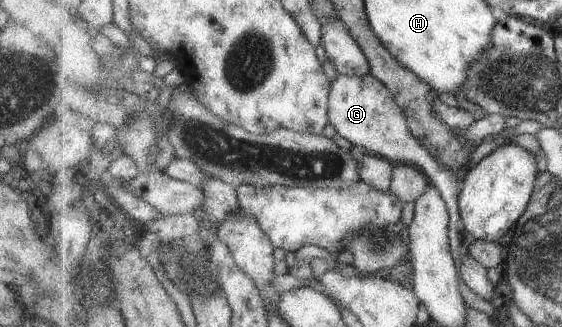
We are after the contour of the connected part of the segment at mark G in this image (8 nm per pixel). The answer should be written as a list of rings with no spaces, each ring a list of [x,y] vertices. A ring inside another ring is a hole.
[[[337,73],[334,81],[331,82],[330,89],[330,123],[336,132],[348,140],[353,146],[362,147],[365,151],[376,152],[381,157],[386,157],[393,163],[411,164],[420,167],[430,178],[434,186],[438,187],[450,211],[450,234],[453,254],[461,260],[462,245],[459,241],[462,239],[464,230],[464,220],[459,207],[459,196],[463,185],[463,180],[472,167],[476,166],[482,158],[492,154],[496,148],[510,144],[511,136],[486,138],[481,145],[476,147],[473,157],[470,158],[470,166],[464,170],[448,170],[444,168],[433,154],[413,134],[409,125],[409,119],[405,111],[398,106],[397,99],[392,92],[382,84],[375,76],[370,73],[360,76],[344,76]]]

